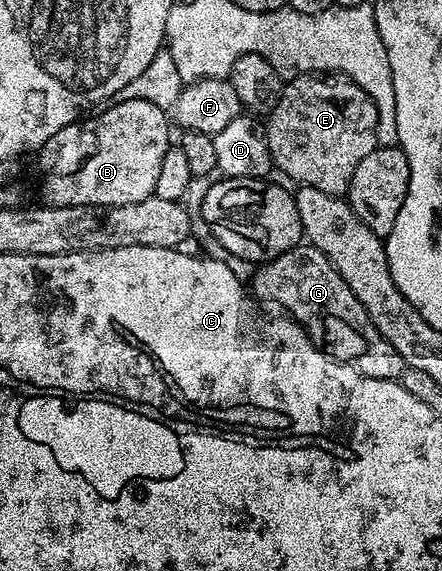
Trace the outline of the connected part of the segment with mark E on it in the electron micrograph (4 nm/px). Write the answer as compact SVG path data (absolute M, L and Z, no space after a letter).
M296 74L291 77L292 81L283 85L280 101L272 107L271 112L266 116L266 135L268 137L268 145L270 146L270 154L272 155L273 165L277 169L281 168L286 175L292 180L297 180L297 185L305 188L313 188L314 190L322 190L331 196L343 197L347 193L350 182L354 178L354 170L358 166L358 162L362 162L362 158L366 158L366 154L370 154L378 146L376 138L376 123L378 122L378 114L376 107L372 105L368 95L347 78L325 78L320 74Z

